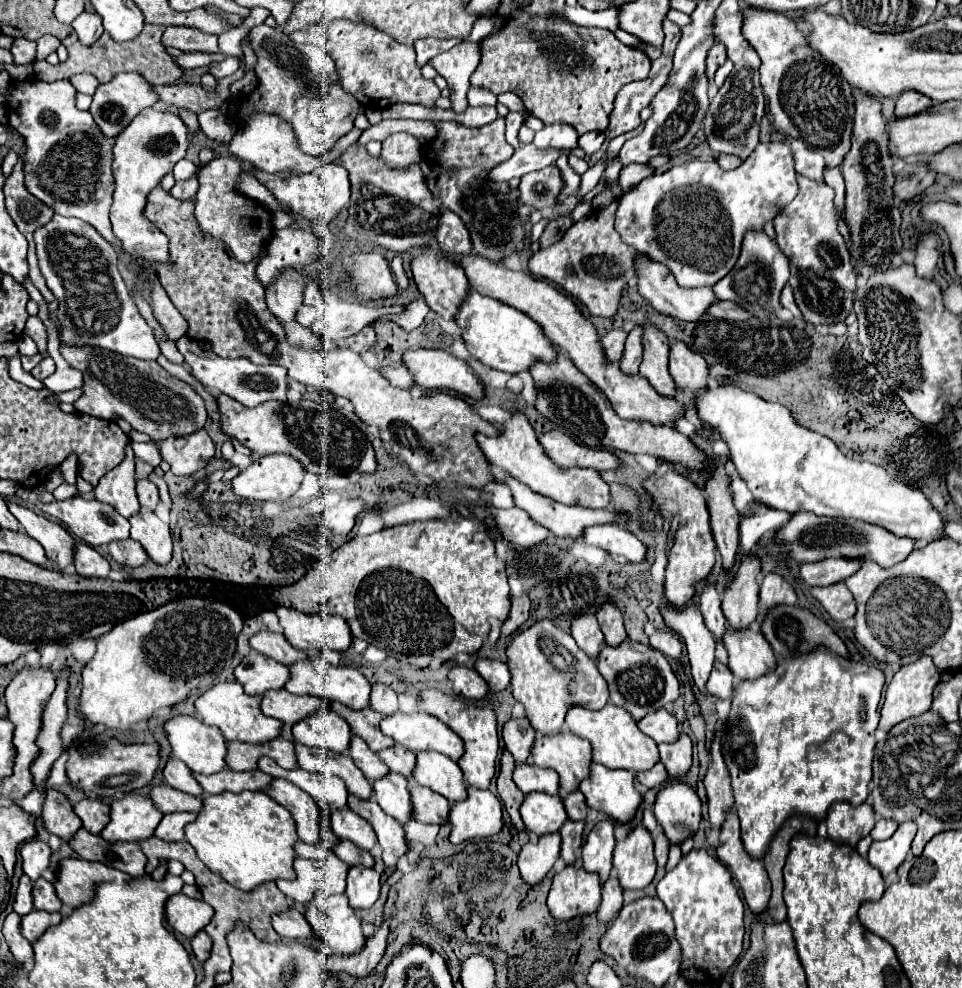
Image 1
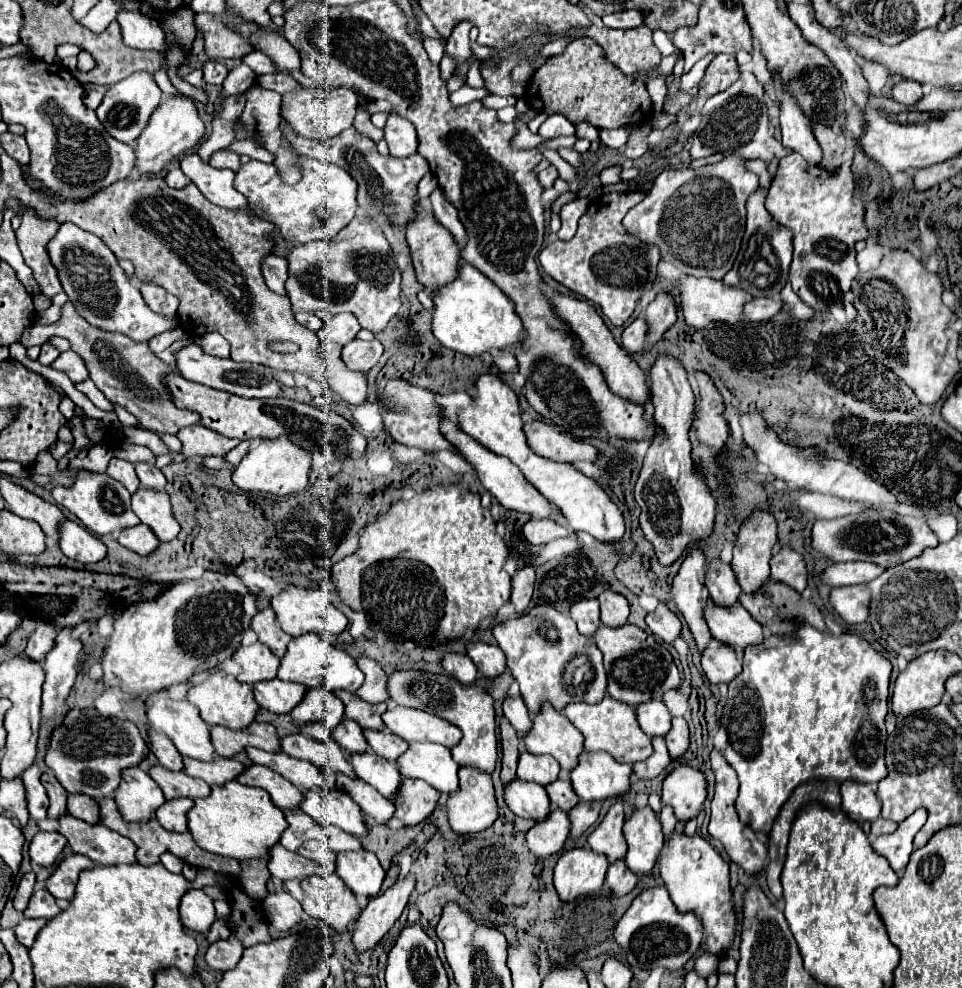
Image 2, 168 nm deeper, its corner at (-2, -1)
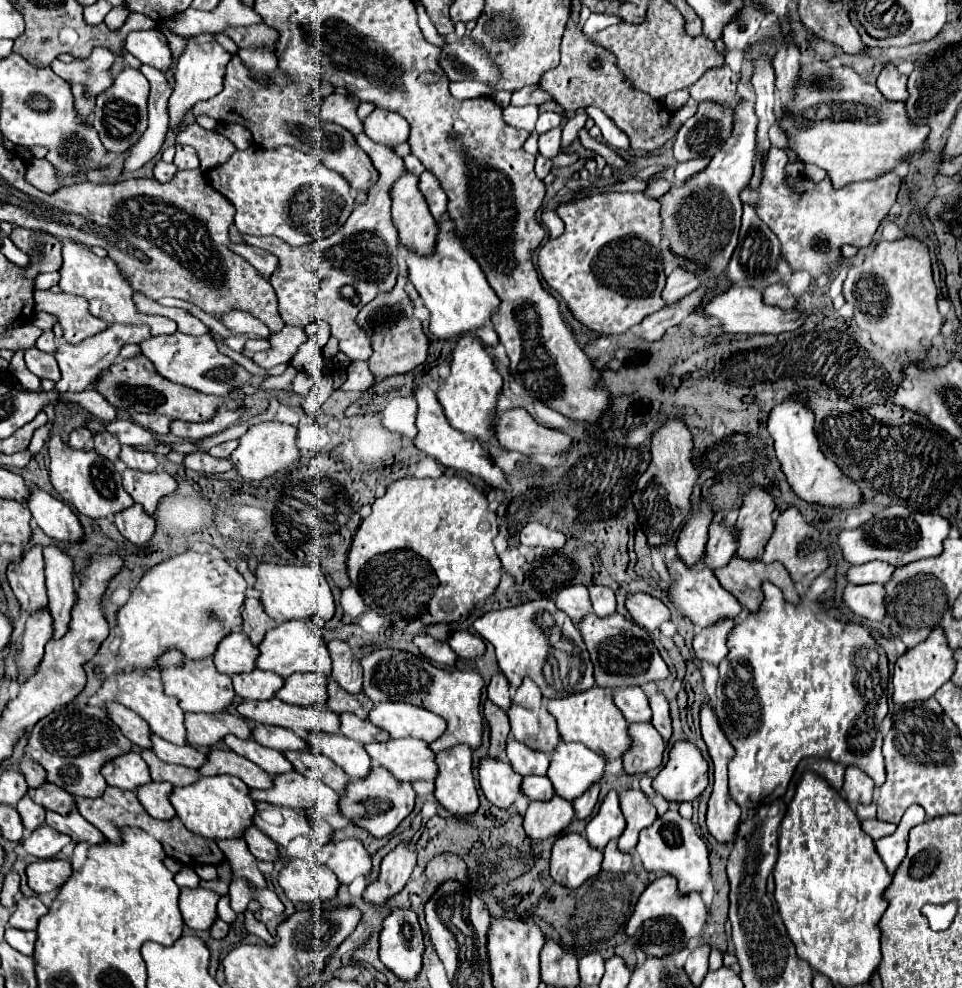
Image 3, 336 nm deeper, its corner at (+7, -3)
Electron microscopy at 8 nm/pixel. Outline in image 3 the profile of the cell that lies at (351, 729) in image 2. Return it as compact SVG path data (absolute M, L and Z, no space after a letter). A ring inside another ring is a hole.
M271 699L265 703L243 701L237 707L237 711L249 721L285 727L297 735L305 731L307 733L313 733L313 731L339 733L339 727L341 727L341 719L327 707L321 707L321 711L317 711L317 707L289 707L287 703L281 703L279 699Z

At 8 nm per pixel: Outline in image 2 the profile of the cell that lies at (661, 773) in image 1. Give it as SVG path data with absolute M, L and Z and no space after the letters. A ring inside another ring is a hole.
M652 737L652 745L654 745L654 753L646 761L638 761L638 765L634 765L634 773L640 779L658 777L666 769L666 765L672 761L670 753L666 749L664 737Z

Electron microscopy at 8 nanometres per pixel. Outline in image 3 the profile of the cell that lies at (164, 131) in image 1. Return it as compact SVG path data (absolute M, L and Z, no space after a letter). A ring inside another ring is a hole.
M201 33L197 37L193 37L179 63L177 63L177 71L175 71L175 87L173 87L173 93L169 97L169 105L167 105L167 115L169 115L169 127L167 131L173 131L177 127L181 127L183 119L185 119L185 113L189 109L195 107L195 103L203 101L203 99L209 99L209 97L215 97L221 87L223 87L223 75L225 75L225 65L229 63L231 55L213 41L213 35L211 33Z

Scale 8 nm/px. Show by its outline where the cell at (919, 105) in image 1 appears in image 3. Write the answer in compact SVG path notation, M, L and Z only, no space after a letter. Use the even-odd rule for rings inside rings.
M885 65L877 77L877 87L889 101L907 101L907 77L899 75L893 65Z

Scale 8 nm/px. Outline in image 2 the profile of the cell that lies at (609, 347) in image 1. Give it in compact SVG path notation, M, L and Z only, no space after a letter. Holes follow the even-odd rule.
M638 317L622 333L622 345L628 353L640 353L646 345L646 319Z

